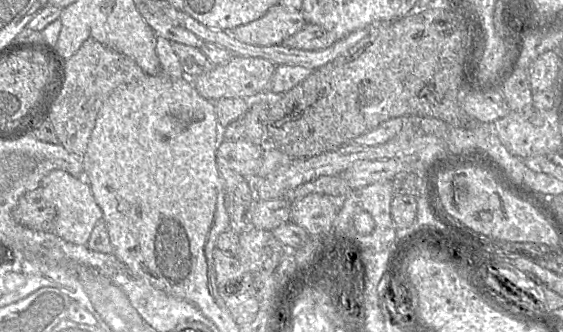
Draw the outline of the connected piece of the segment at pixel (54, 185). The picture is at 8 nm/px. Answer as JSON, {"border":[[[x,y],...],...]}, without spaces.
{"border":[[[56,169],[43,178],[41,187],[45,197],[56,210],[53,232],[73,244],[87,245],[94,226],[103,219],[103,212],[93,196],[88,182],[84,178],[76,178],[64,170]]]}

